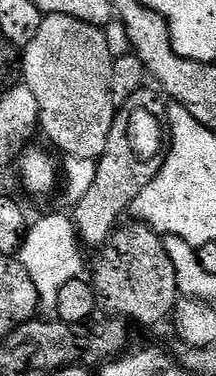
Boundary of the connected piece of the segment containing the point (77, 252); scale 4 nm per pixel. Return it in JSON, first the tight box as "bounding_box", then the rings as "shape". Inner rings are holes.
{"bounding_box":[16,215,84,310],"shape":[[[69,215],[42,216],[35,224],[33,221],[27,227],[26,239],[16,256],[28,270],[43,309],[54,310],[61,288],[83,275],[82,252],[84,253],[84,245],[78,239],[78,231],[74,229],[74,221]]]}

